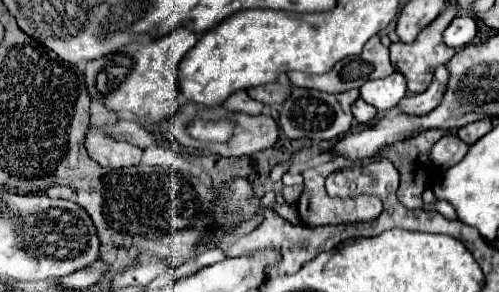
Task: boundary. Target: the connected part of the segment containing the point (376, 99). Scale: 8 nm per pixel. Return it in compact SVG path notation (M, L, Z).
M397 71L393 75L389 75L389 77L367 81L361 87L361 97L369 105L373 105L379 113L397 107L399 101L405 97L405 93L407 93L405 77L401 73L397 73Z

